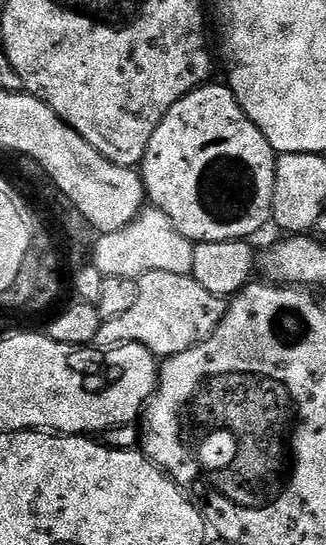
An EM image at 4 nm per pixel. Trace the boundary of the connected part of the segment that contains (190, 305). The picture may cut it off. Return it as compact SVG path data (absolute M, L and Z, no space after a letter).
M144 273L138 278L140 297L138 304L124 317L103 322L97 342L103 348L117 347L120 343L144 345L155 357L169 357L184 353L198 343L209 339L226 315L228 303L225 298L208 293L189 275L180 273Z

